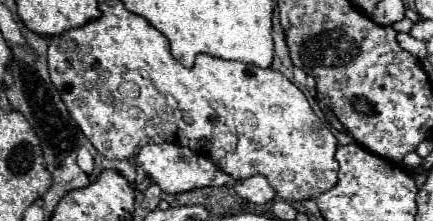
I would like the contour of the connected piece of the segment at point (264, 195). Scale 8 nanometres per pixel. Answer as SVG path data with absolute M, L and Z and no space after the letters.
M255 174L251 178L245 178L245 180L239 180L235 184L235 190L241 198L253 202L253 204L265 204L265 202L271 202L277 192L271 188L269 180L261 174Z

